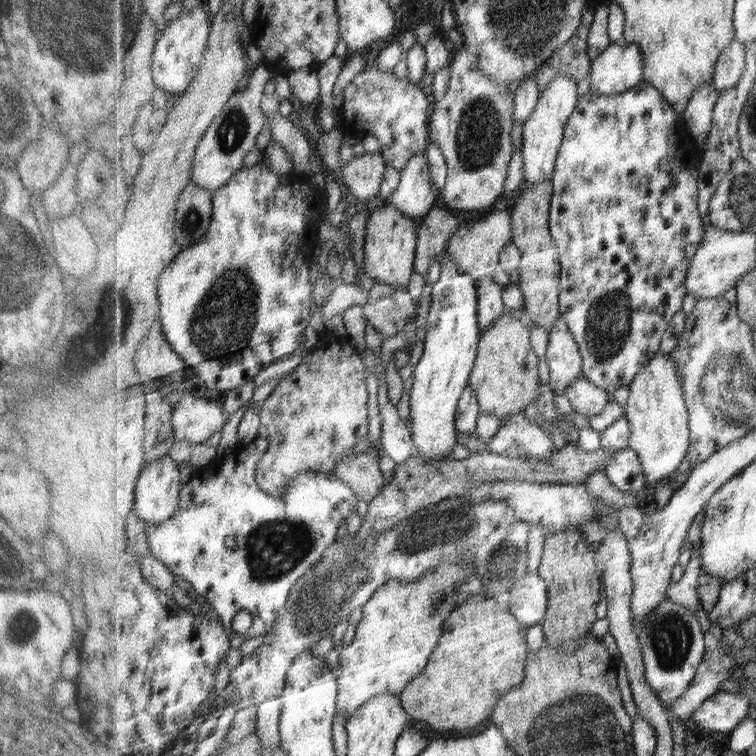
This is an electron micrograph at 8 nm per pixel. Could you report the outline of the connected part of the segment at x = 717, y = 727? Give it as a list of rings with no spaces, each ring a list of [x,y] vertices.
[[[719,690],[693,713],[691,720],[728,737],[748,718],[749,703],[749,698],[741,693]]]

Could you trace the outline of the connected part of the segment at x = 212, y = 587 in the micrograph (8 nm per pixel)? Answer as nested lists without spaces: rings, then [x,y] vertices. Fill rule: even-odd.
[[[258,437],[253,442],[247,444],[247,446],[241,445],[240,447],[241,452],[228,455],[228,457],[223,459],[223,462],[220,462],[221,468],[209,464],[207,470],[203,470],[203,480],[201,480],[201,476],[199,476],[199,478],[191,478],[191,482],[186,481],[183,486],[183,496],[180,497],[180,510],[176,512],[176,515],[173,516],[171,520],[167,520],[167,522],[163,524],[147,525],[149,544],[153,549],[153,554],[161,560],[161,562],[164,562],[177,576],[181,576],[181,578],[189,582],[195,591],[195,599],[203,606],[209,607],[216,617],[222,620],[233,648],[239,648],[243,642],[251,641],[251,639],[257,638],[257,636],[267,636],[269,630],[273,629],[276,621],[289,605],[288,602],[292,594],[292,589],[298,587],[300,579],[304,578],[317,562],[320,562],[324,552],[336,542],[335,538],[337,538],[337,530],[339,530],[341,522],[349,518],[351,514],[356,514],[357,504],[359,504],[360,500],[353,492],[353,489],[349,488],[349,485],[345,484],[345,481],[341,480],[339,476],[329,476],[324,472],[305,472],[299,475],[297,479],[292,480],[288,491],[281,498],[271,496],[260,487],[256,479],[258,464],[260,464],[261,459],[264,458],[264,454],[268,451],[269,441],[265,438]],[[241,610],[247,610],[253,616],[253,622],[245,634],[237,635],[231,629],[231,622],[233,622],[235,614],[241,612]]]

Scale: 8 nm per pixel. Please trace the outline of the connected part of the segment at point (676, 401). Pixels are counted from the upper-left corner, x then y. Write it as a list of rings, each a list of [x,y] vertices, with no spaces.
[[[672,351],[657,353],[628,388],[625,417],[631,426],[629,447],[643,461],[646,484],[671,480],[677,476],[677,470],[683,464],[685,456],[688,456],[692,443],[688,404],[685,402],[681,377],[672,360]]]

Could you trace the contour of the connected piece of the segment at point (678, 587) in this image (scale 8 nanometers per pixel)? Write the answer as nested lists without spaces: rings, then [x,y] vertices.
[[[694,550],[694,553],[691,554],[691,562],[683,569],[680,580],[670,584],[668,598],[677,604],[682,604],[691,612],[697,612],[699,608],[702,608],[698,587],[701,575],[700,551]]]

